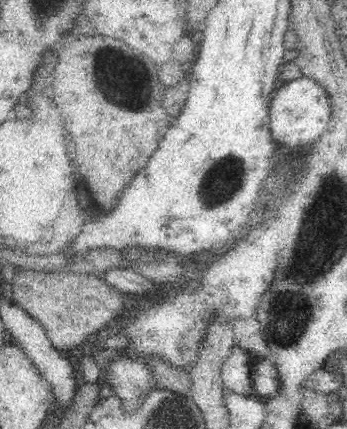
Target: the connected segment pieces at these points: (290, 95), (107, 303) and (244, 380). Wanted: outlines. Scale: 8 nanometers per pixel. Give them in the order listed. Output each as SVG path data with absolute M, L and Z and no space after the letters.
M305 77L279 84L269 104L269 129L272 140L288 150L302 147L311 149L329 127L331 108L323 90Z
M38 266L24 268L24 271L14 278L12 288L14 288L15 304L45 330L50 344L60 352L80 346L80 342L84 338L80 330L102 329L125 309L123 294L115 288L107 286L101 275L97 274L96 277L91 277L90 273L80 270L74 273L61 269L58 272L45 273Z
M236 344L231 348L221 368L222 382L226 389L242 396L253 397L255 390L250 377L252 354Z

